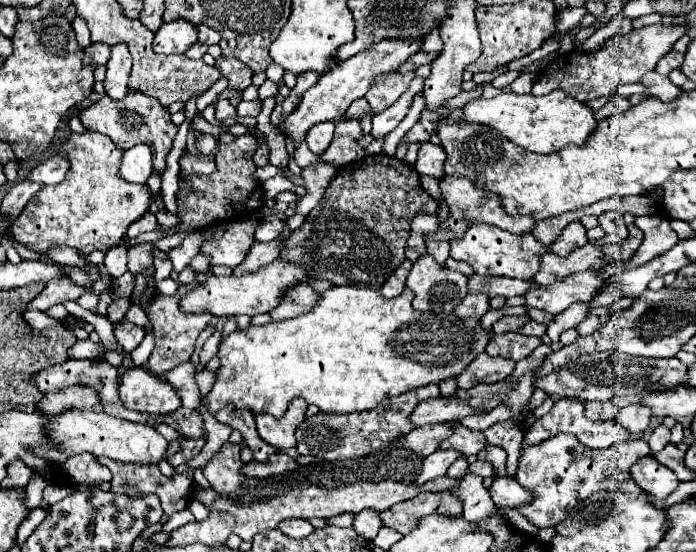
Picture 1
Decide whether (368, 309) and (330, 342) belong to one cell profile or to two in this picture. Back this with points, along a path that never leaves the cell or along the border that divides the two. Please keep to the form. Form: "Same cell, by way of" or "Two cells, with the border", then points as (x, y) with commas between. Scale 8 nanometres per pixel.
Same cell, by way of (354, 331)

